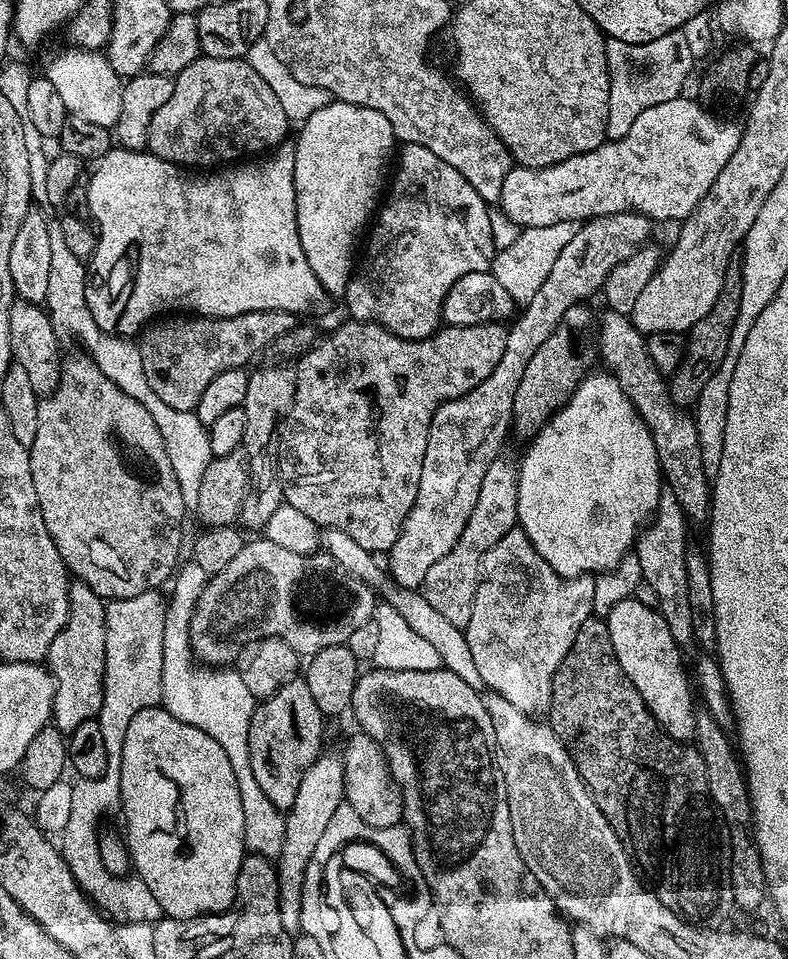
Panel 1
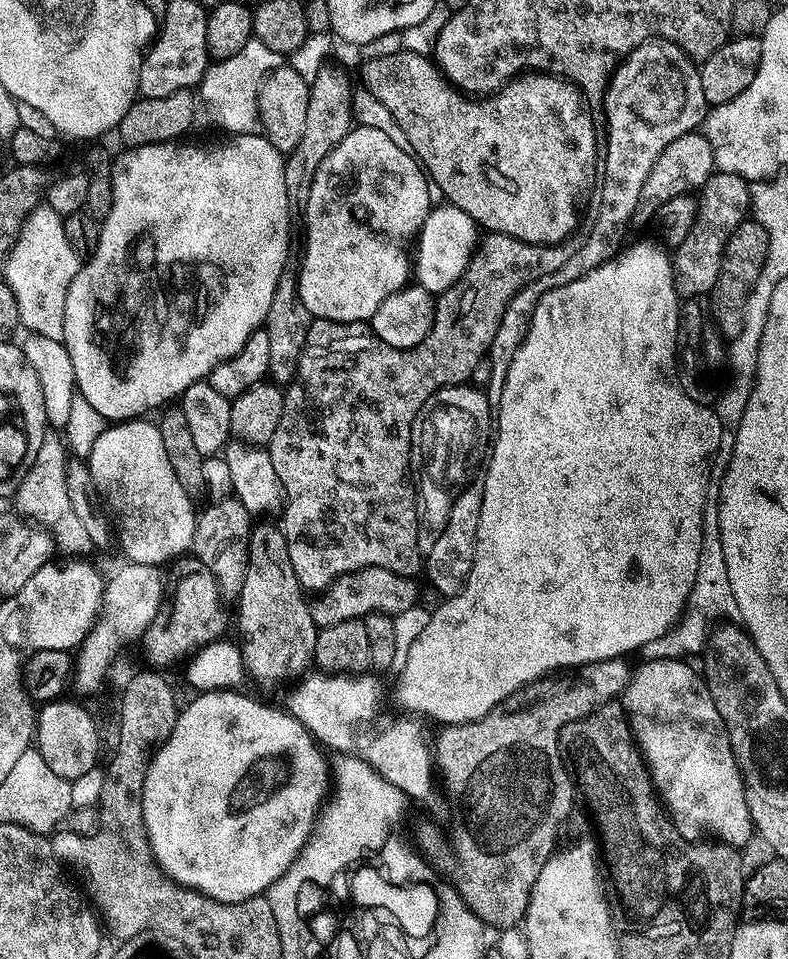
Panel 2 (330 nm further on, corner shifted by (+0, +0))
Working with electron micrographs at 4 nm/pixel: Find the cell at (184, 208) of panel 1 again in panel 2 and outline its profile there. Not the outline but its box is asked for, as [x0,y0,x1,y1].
[63,134,290,422]

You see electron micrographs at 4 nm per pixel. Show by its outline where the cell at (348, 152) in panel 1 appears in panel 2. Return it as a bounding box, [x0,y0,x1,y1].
[298,127,434,324]

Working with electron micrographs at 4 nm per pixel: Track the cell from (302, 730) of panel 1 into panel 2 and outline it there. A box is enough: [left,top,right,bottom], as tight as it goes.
[238,523,317,688]

